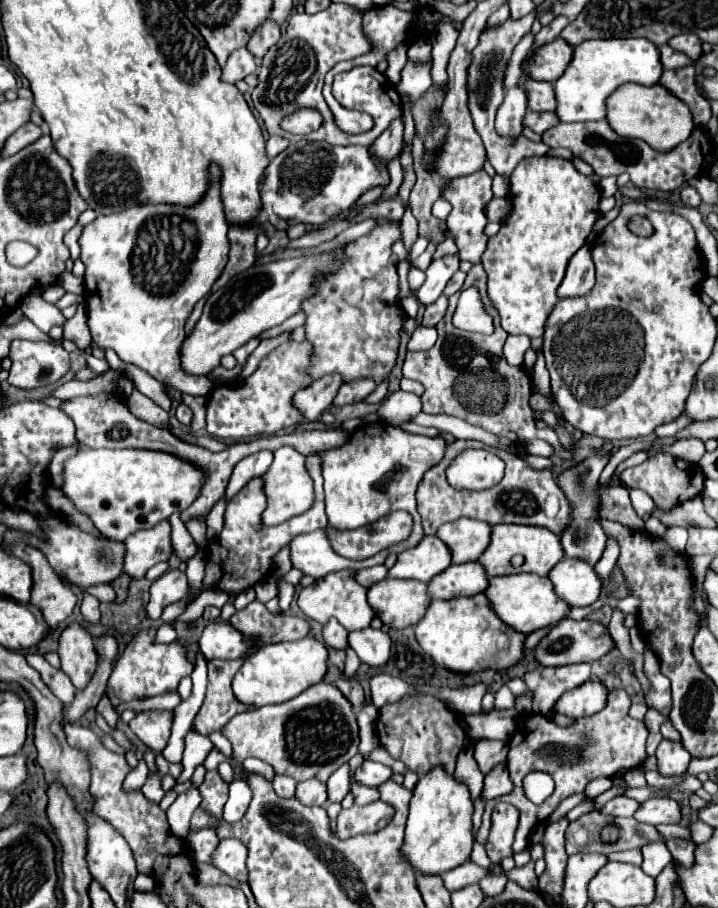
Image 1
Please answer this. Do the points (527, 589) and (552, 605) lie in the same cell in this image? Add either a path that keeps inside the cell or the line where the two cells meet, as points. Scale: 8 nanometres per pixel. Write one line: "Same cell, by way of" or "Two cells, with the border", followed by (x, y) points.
Same cell, by way of (541, 593)

